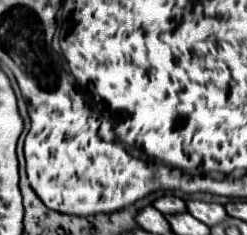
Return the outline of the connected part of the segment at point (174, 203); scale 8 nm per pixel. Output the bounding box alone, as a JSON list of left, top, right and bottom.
[153,196,187,216]

